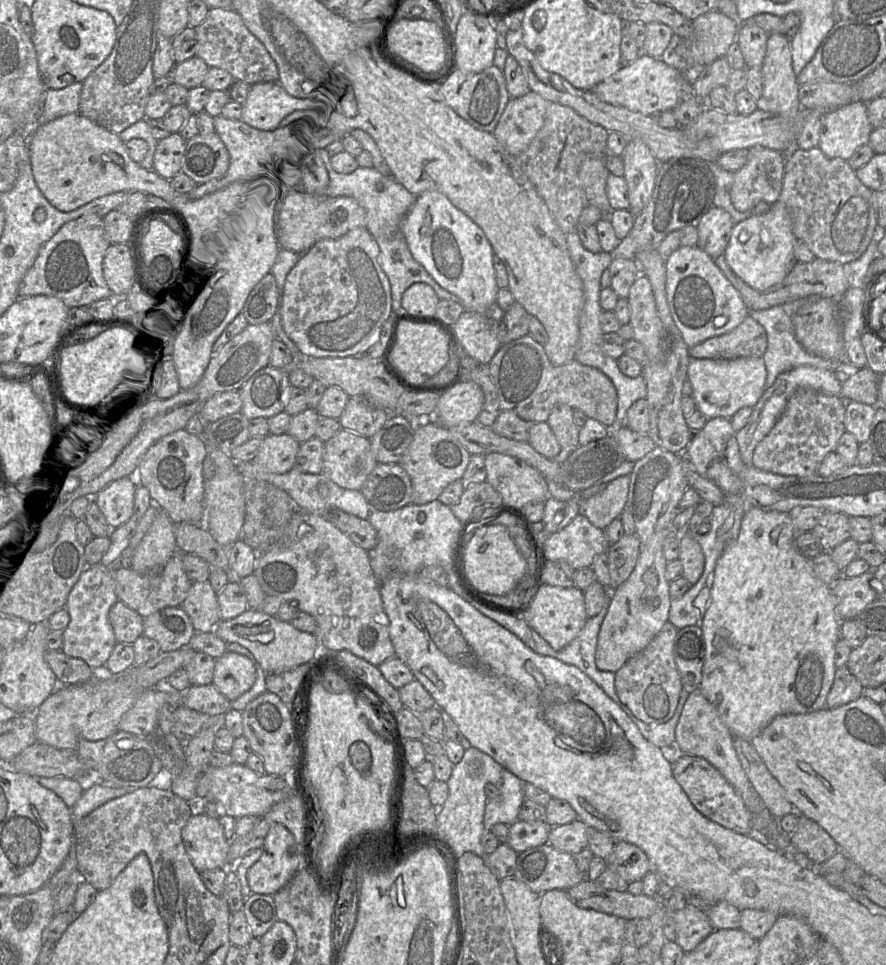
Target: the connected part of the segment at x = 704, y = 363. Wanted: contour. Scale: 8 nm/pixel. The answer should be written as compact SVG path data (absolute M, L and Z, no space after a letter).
M762 357L734 359L689 358L687 380L692 385L692 397L696 408L707 419L723 417L730 419L743 407L754 407L764 393L766 367Z

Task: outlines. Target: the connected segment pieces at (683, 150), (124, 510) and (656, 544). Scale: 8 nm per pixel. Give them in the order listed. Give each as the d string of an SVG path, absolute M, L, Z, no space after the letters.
M508 29L506 44L507 52L522 68L531 91L539 94L550 103L557 103L573 109L589 122L605 128L608 132L616 132L622 135L627 142L633 140L642 141L658 162L679 158L696 158L706 162L716 162L718 157L723 154L714 150L707 138L692 140L686 136L680 127L664 129L651 116L645 116L622 106L614 106L603 102L591 91L577 89L561 76L544 70L533 53L524 45L521 29Z
M122 477L93 496L93 501L111 528L120 527L132 516L136 488L134 477Z
M672 526L654 533L642 545L635 567L628 579L611 592L611 602L606 617L601 625L596 645L595 662L599 670L617 672L632 656L643 650L668 621L671 597L670 582L666 579L667 561L663 555L663 542L666 536L674 531Z

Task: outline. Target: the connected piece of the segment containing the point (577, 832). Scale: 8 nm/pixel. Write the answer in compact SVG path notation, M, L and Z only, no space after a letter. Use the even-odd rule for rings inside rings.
M576 819L571 823L551 828L548 842L559 851L577 854L587 848L590 828L583 821Z

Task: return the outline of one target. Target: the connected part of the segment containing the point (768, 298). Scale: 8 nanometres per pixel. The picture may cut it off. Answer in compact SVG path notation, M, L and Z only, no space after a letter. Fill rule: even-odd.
M724 255L714 259L716 265L725 275L727 280L740 294L749 310L764 310L787 302L797 301L808 297L825 297L834 300L841 299L849 288L848 280L844 272L843 264L822 259L813 259L811 262L796 262L785 279L765 290L758 291L742 281L727 265Z

